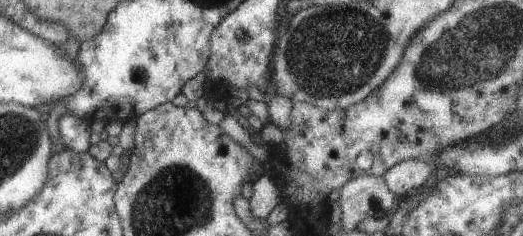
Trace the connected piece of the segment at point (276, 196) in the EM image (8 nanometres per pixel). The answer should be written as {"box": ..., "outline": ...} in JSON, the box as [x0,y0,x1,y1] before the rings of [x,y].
{"box":[249,174,283,219],"outline":[[[260,174],[252,183],[249,208],[255,218],[265,219],[266,215],[283,201],[283,192],[268,174]]]}

